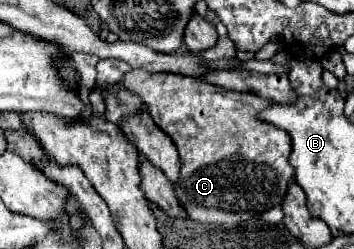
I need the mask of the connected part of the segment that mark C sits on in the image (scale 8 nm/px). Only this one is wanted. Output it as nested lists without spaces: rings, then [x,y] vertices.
[[[144,68],[126,72],[124,88],[142,98],[156,126],[176,144],[180,152],[180,178],[174,182],[174,192],[190,220],[206,224],[236,224],[256,218],[284,200],[288,180],[294,176],[294,168],[288,162],[292,140],[284,130],[258,120],[258,114],[272,102],[262,100],[250,92],[228,92],[192,76],[148,72]]]

